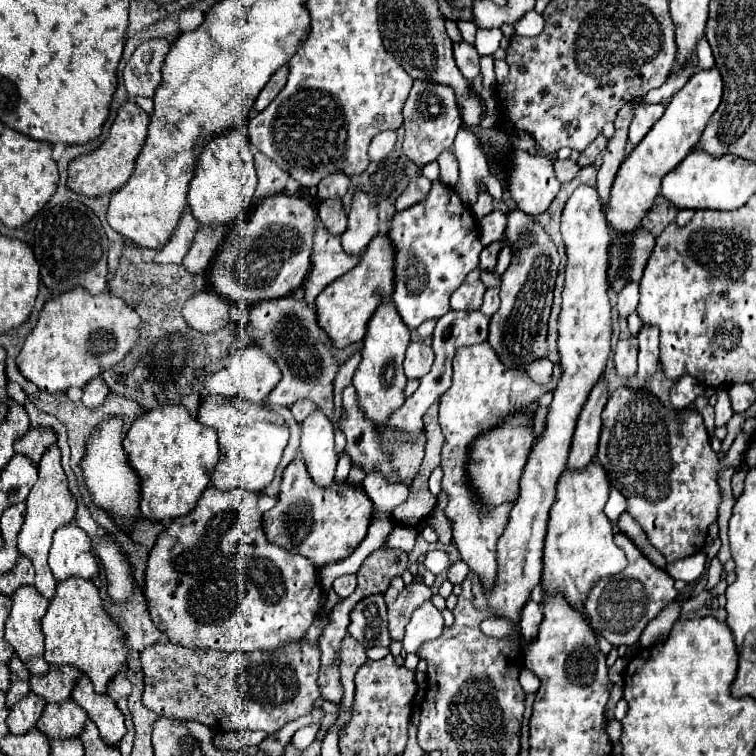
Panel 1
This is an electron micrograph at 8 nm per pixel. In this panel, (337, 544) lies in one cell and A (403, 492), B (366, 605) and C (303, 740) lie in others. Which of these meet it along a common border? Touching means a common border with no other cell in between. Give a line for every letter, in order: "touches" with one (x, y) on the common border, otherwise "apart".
A: touches (369, 498)
B: apart
C: apart

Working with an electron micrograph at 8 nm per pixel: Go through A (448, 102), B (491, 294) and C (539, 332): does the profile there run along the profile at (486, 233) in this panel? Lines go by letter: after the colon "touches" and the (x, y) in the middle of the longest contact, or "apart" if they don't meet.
A: apart
B: apart
C: touches (505, 228)

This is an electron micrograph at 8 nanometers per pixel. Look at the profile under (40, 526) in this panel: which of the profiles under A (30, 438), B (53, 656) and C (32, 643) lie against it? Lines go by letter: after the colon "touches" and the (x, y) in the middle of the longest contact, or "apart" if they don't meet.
A: touches (44, 451)
B: touches (54, 591)
C: touches (39, 592)

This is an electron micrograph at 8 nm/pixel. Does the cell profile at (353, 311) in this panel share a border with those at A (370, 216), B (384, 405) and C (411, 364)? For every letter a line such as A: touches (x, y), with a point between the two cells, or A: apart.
A: touches (368, 243)
B: touches (373, 315)
C: apart

